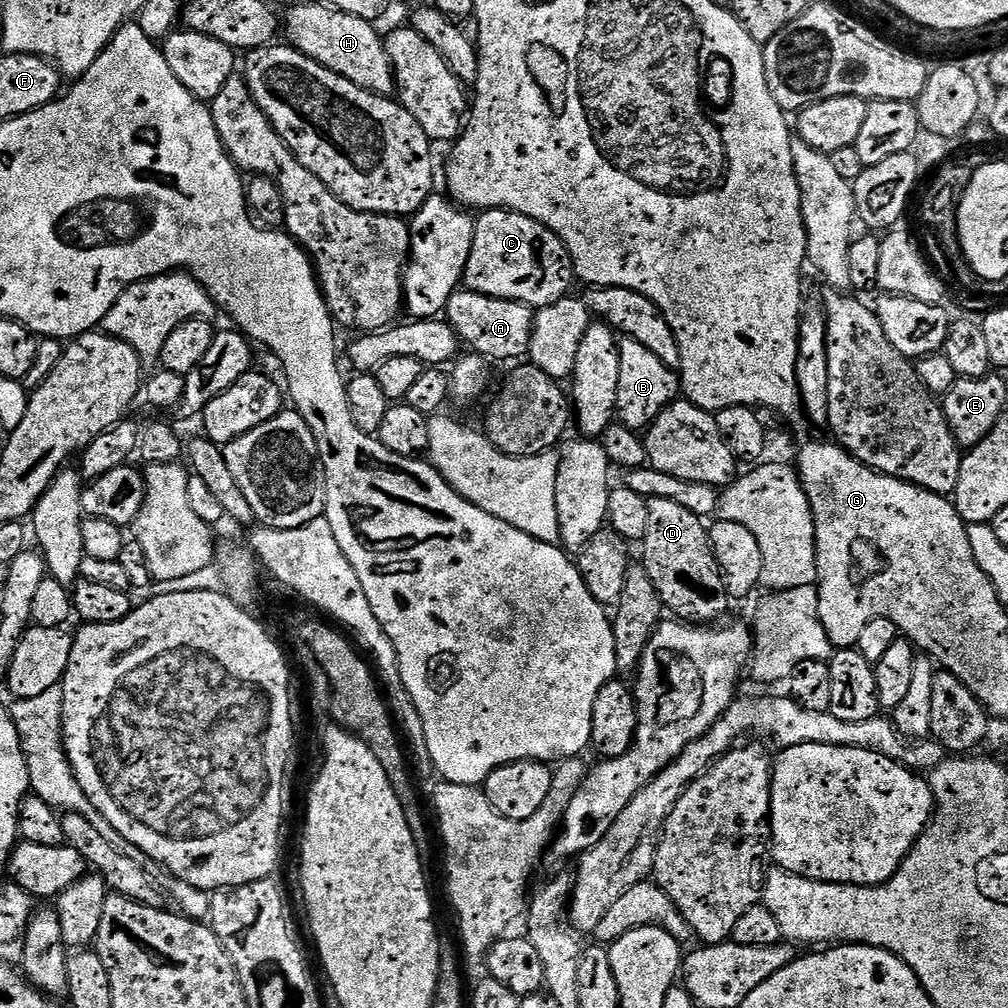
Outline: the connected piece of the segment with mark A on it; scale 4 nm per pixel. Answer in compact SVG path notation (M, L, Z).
M457 290L448 303L446 321L459 339L465 345L468 343L472 347L471 351L475 355L484 357L485 361L516 362L528 356L528 347L532 341L534 312L527 304L519 304L513 300L495 300L486 294Z

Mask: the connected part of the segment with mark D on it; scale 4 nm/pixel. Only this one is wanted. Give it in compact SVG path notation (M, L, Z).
M669 499L647 500L647 510L649 519L640 544L640 560L658 591L661 604L685 623L712 624L719 621L716 619L725 614L730 600L703 519Z

